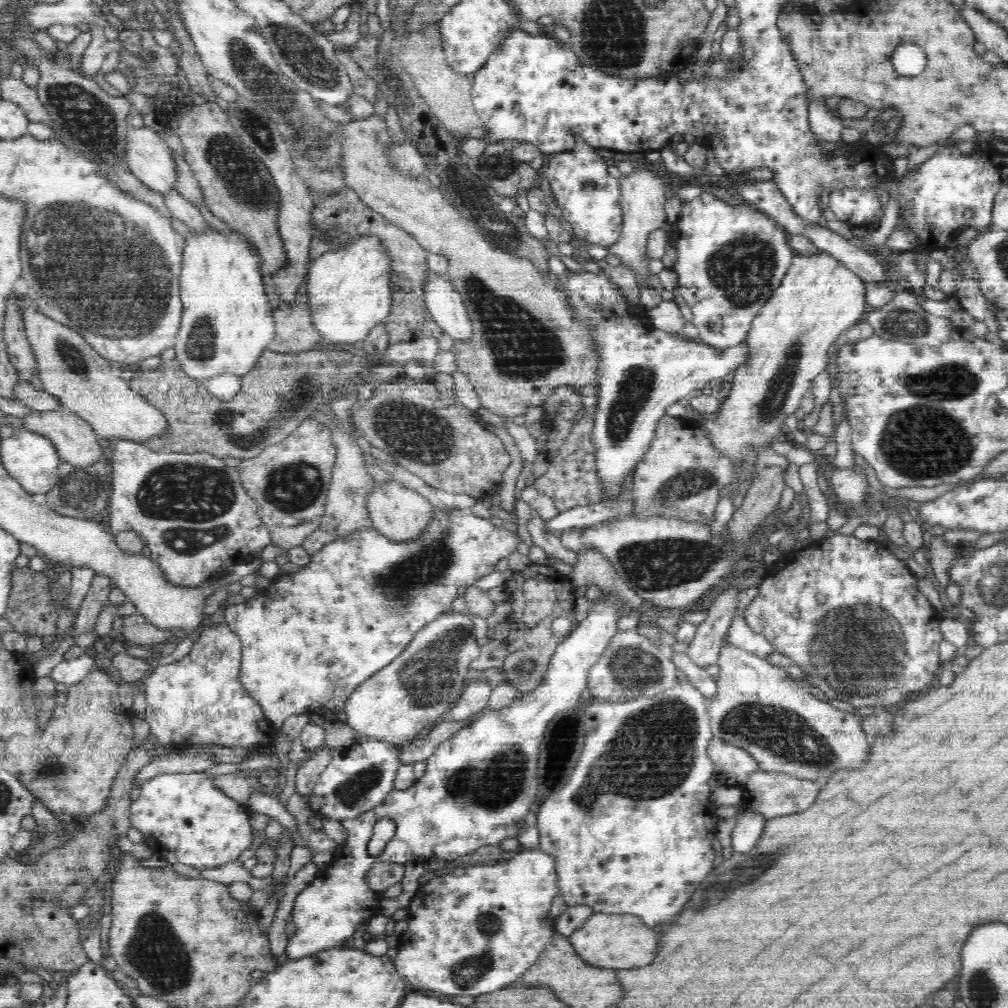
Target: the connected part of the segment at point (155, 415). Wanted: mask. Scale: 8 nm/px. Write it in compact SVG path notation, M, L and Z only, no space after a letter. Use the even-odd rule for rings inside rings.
M26 296L20 302L20 309L24 311L25 331L39 367L42 390L58 398L64 408L88 422L98 438L112 442L130 439L143 444L165 436L169 423L162 411L136 394L129 382L120 378L117 366L102 358L83 335L41 314Z

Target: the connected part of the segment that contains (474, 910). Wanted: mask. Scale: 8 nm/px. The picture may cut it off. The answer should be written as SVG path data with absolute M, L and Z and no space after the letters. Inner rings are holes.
M540 847L521 849L514 858L500 864L456 868L419 887L407 906L407 929L398 936L395 956L397 971L406 978L411 990L476 998L512 985L538 960L555 933L550 906L559 894L558 873L554 858Z

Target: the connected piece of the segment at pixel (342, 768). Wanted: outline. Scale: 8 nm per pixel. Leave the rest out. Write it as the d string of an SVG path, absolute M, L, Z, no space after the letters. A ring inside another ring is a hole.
M357 734L350 744L333 750L332 761L320 774L312 790L313 796L309 799L311 810L319 816L343 821L382 804L386 796L395 791L396 772L402 765L400 756L401 751L396 744Z

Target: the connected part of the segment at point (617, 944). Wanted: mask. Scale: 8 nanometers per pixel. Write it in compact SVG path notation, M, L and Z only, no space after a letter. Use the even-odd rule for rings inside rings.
M593 913L578 930L570 934L570 944L582 960L596 968L622 970L638 968L652 962L658 954L656 929L633 914Z

